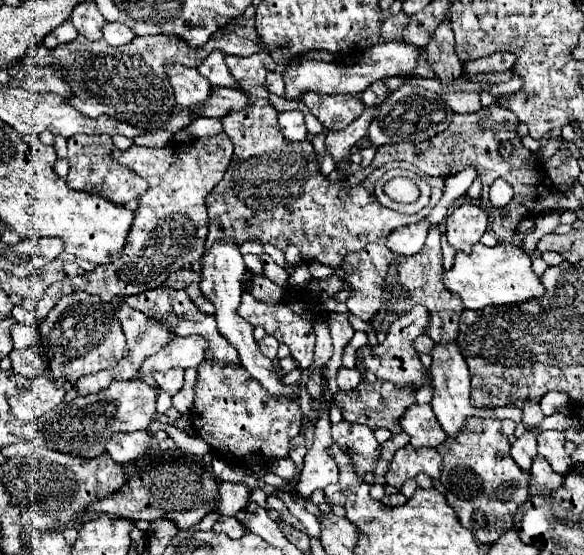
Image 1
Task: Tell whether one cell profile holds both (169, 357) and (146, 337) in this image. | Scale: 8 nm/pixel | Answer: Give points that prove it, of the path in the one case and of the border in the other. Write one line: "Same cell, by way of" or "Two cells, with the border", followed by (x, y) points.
Two cells, with the border (135, 379), (135, 375), (140, 371), (142, 364), (150, 356), (157, 354), (164, 346), (167, 346), (168, 342), (171, 342), (172, 338), (175, 337)

